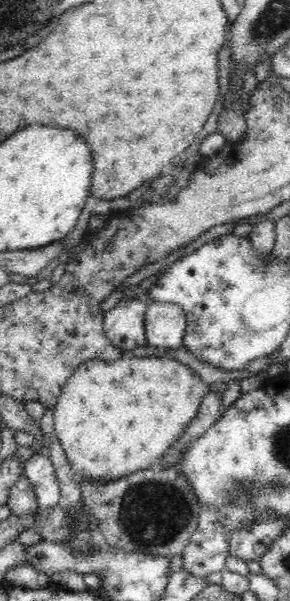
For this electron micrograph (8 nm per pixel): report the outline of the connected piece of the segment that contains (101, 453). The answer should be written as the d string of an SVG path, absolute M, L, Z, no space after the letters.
M127 357L114 361L89 359L83 361L67 380L55 406L55 435L64 448L72 471L87 481L114 481L128 474L148 469L157 458L183 436L197 413L203 398L210 392L193 369L169 357Z

